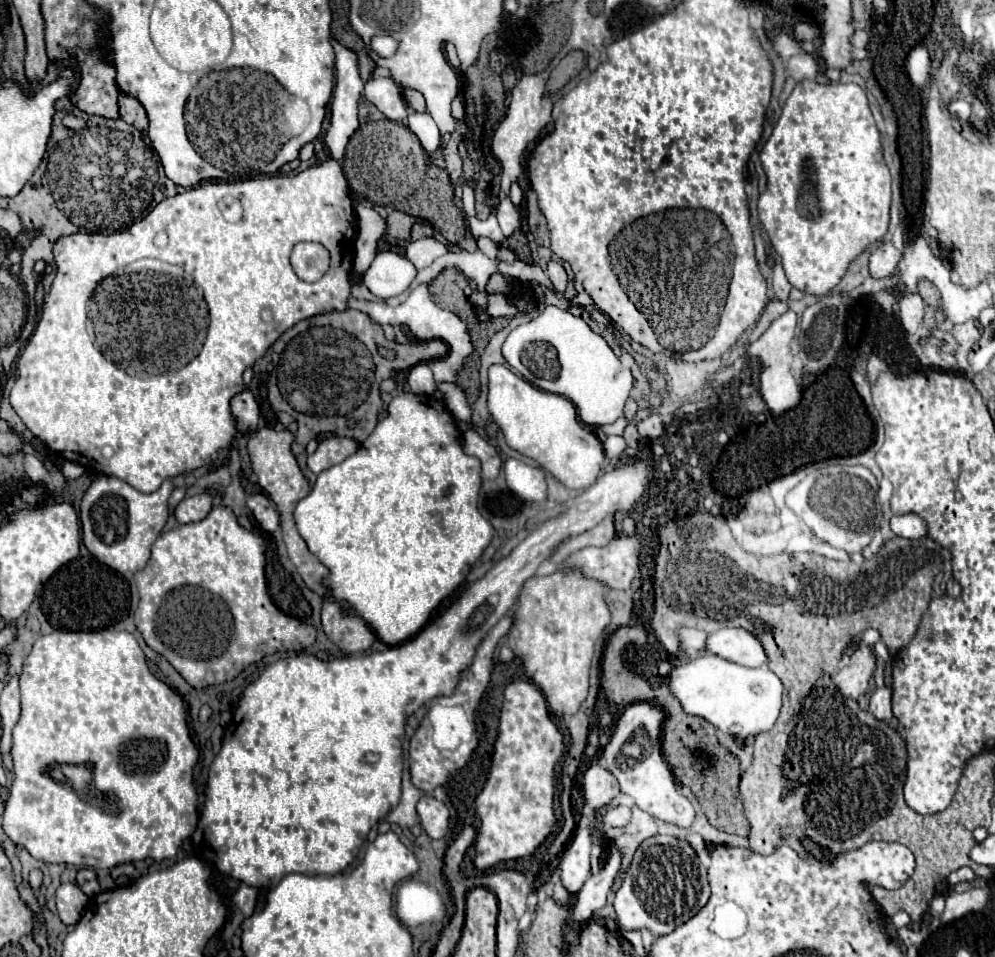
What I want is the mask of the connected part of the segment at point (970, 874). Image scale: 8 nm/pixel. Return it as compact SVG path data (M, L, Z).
M968 866L961 867L948 877L948 884L954 886L960 882L972 881L976 878L972 869Z

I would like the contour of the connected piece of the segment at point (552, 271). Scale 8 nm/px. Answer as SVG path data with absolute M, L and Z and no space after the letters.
M550 261L550 263L548 263L548 269L546 269L546 275L550 277L550 281L552 281L556 293L564 293L566 281L568 281L568 275L566 275L564 267L558 265L556 261Z

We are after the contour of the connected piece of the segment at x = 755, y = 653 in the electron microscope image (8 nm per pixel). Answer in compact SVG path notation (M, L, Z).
M726 627L708 635L706 651L746 667L768 665L768 655L762 641L742 627Z

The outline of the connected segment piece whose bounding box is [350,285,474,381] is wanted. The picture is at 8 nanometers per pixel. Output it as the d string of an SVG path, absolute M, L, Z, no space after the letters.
M418 285L416 289L412 289L412 293L408 295L408 299L398 305L398 307L390 307L384 301L378 303L368 303L368 301L356 301L354 297L350 297L350 307L364 311L366 315L370 315L376 323L380 325L408 325L412 335L418 341L432 341L432 339L442 339L444 343L448 343L448 353L440 359L432 359L426 361L426 365L432 369L434 379L436 381L454 381L458 377L458 373L464 369L468 357L474 353L474 345L470 341L470 331L468 331L468 323L462 321L456 313L446 311L442 307L438 307L432 299L430 299L430 291L428 285Z

